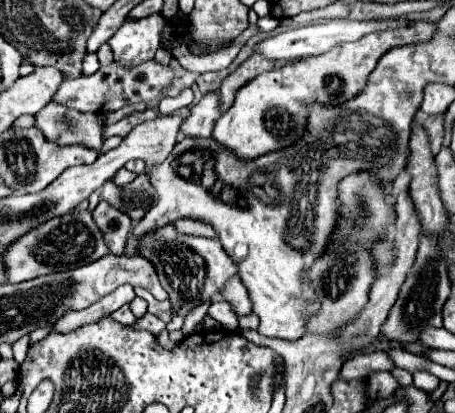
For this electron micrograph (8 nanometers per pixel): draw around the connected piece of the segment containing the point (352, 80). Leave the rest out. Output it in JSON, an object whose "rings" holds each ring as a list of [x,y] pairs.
{"rings":[[[417,22],[413,28],[391,28],[385,32],[373,32],[357,42],[337,44],[321,56],[301,58],[281,68],[269,70],[249,84],[245,84],[233,106],[223,112],[213,128],[213,138],[235,152],[239,158],[257,158],[277,148],[291,146],[305,130],[307,106],[315,100],[325,104],[341,104],[359,94],[367,82],[367,76],[375,68],[377,60],[393,46],[429,40],[435,32],[435,24]]]}

